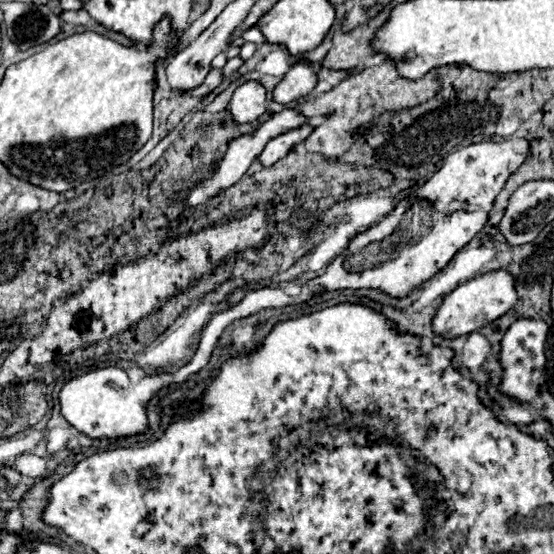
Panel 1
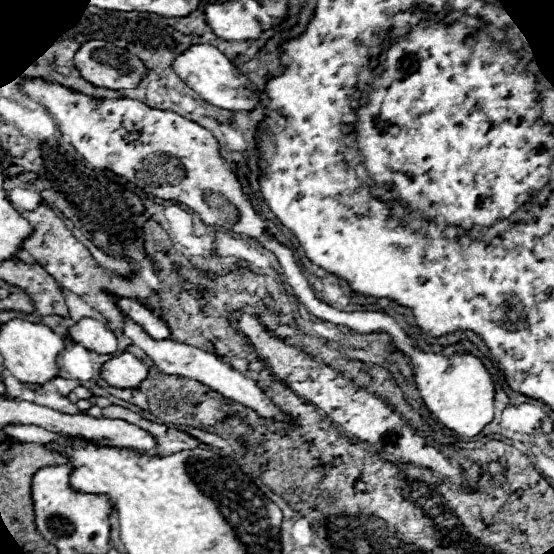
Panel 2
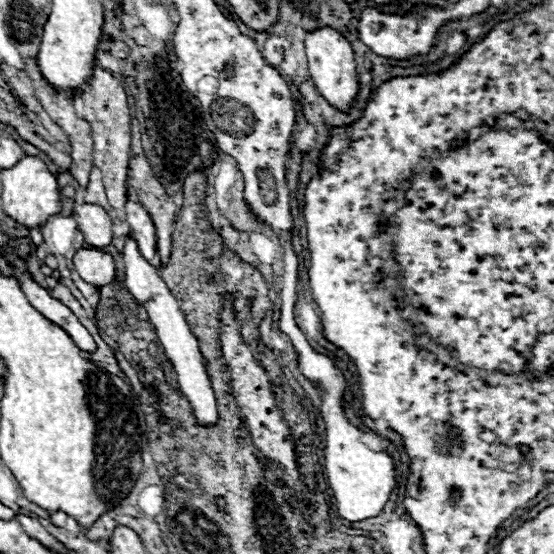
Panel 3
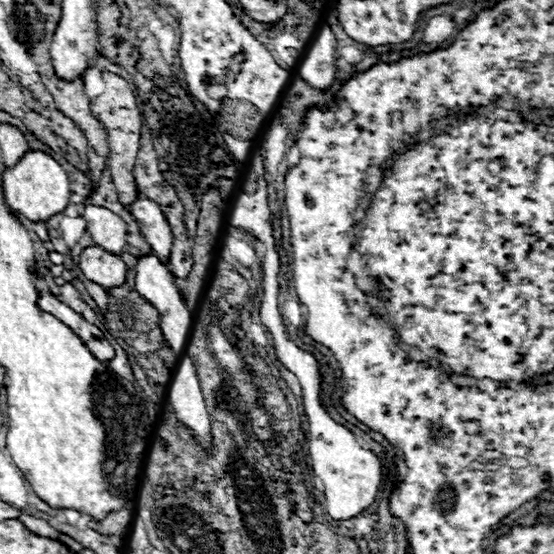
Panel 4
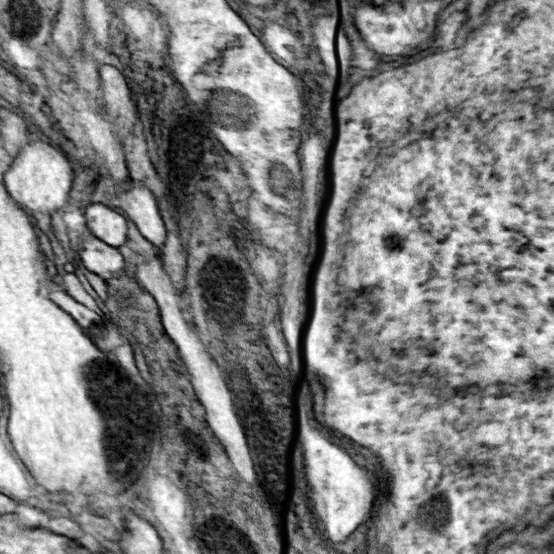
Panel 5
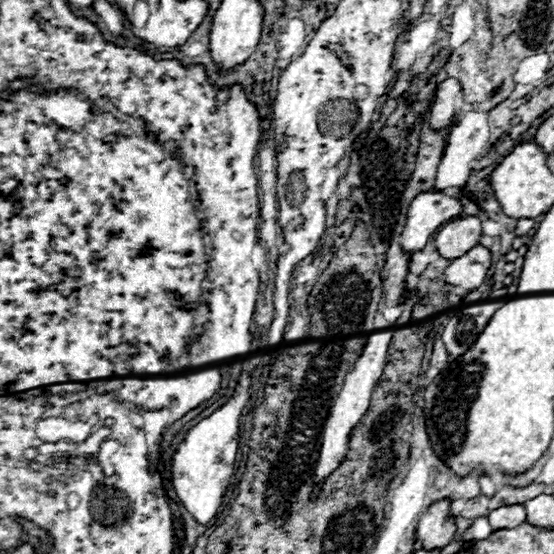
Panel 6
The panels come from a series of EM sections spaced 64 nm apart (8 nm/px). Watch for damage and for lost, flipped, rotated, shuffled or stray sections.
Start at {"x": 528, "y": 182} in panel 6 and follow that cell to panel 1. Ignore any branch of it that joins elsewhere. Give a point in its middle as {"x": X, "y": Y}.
{"x": 300, "y": 21}

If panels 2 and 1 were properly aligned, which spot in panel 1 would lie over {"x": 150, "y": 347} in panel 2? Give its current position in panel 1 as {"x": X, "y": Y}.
{"x": 262, "y": 133}

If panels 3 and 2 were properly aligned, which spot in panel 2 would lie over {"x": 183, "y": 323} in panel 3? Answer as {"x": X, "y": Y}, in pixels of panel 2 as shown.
{"x": 225, "y": 368}

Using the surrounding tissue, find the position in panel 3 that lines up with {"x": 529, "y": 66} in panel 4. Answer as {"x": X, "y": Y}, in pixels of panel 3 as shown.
{"x": 538, "y": 70}

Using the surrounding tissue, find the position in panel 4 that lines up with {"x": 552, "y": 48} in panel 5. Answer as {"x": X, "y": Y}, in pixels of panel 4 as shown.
{"x": 538, "y": 45}

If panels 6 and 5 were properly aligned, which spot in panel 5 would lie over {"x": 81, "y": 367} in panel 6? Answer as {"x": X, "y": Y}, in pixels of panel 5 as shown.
{"x": 465, "y": 355}

